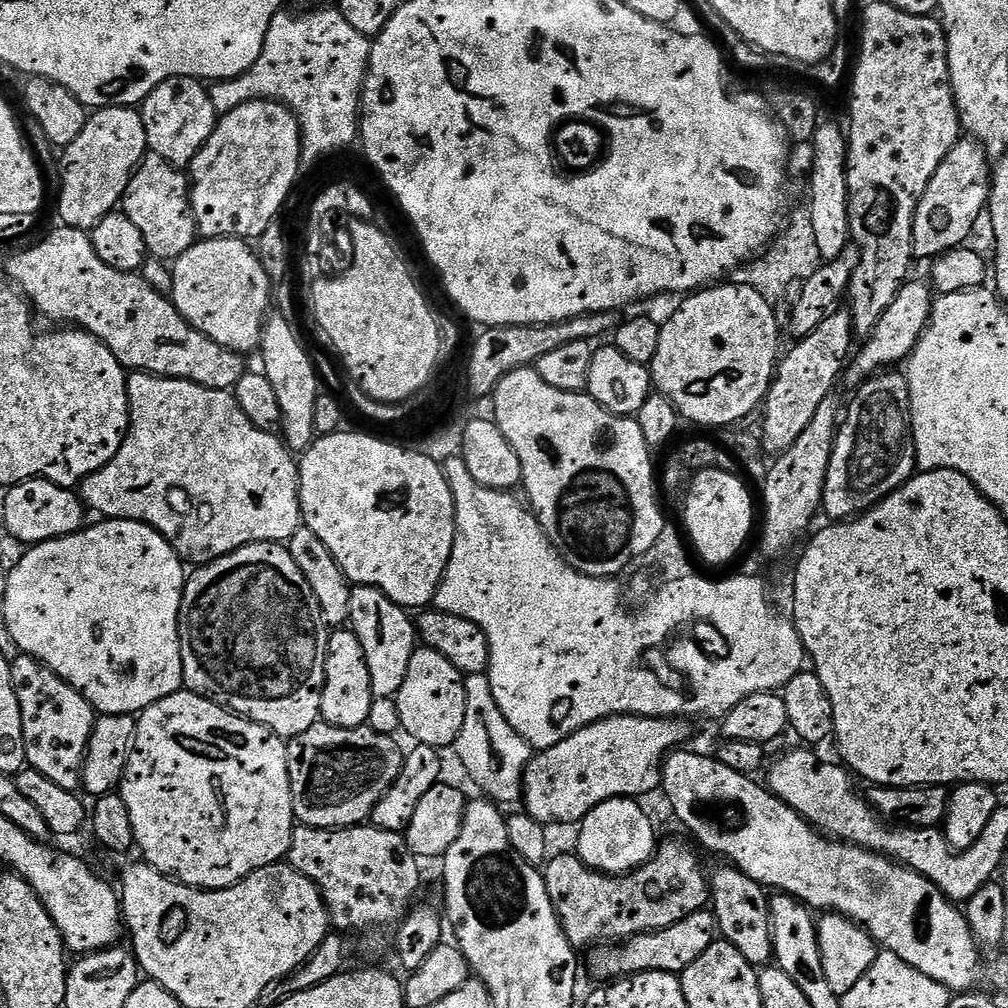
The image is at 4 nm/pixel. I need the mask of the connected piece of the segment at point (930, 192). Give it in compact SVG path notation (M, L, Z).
M962 138L952 147L950 154L942 158L942 166L934 170L922 202L914 214L914 246L912 255L917 261L931 262L952 248L969 243L968 235L982 220L988 206L990 187L990 157L976 140Z

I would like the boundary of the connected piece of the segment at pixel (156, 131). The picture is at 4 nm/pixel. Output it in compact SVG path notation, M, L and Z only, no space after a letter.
M175 76L159 84L145 98L139 114L146 126L148 152L177 170L191 165L198 150L202 150L210 134L214 134L218 119L211 91L201 81L192 80L189 76Z

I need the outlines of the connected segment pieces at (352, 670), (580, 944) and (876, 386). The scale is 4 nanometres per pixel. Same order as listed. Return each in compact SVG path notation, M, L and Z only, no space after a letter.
M351 630L333 631L328 637L328 650L324 653L321 721L333 724L336 728L365 727L370 718L373 699L370 670L366 666L366 654L362 650L362 642L358 642L356 633Z
M661 839L656 853L641 868L625 872L622 876L610 876L606 872L594 870L580 861L580 857L575 854L553 855L543 865L542 875L546 882L546 894L550 894L550 902L572 947L583 950L603 945L605 942L623 942L631 936L641 936L644 932L669 928L682 922L682 918L701 911L710 900L710 880L706 872L704 876L704 868L696 857L697 849L689 844L684 840Z
M900 370L877 372L855 392L852 405L847 405L843 413L826 474L822 512L832 522L847 522L864 515L891 492L898 491L917 471L907 375Z

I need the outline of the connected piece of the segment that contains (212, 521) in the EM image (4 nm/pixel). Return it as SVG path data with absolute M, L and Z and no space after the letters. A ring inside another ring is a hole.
M133 371L128 376L128 433L114 458L94 474L90 474L79 485L79 495L85 505L101 517L109 520L137 520L149 524L180 556L181 560L192 566L209 564L247 544L258 542L287 542L302 526L300 514L300 469L293 453L279 435L262 430L242 414L235 395L223 388L207 388L189 380L174 380L153 376L150 372Z

